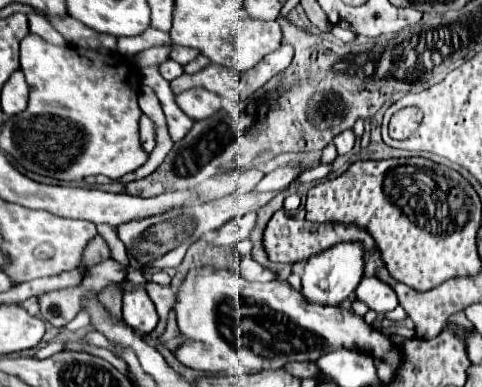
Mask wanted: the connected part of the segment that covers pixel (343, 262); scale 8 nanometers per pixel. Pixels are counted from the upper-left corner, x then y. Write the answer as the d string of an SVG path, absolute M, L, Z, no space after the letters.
M338 242L330 250L322 250L308 258L302 274L302 294L310 302L340 304L344 302L360 284L364 276L364 248L362 242Z

